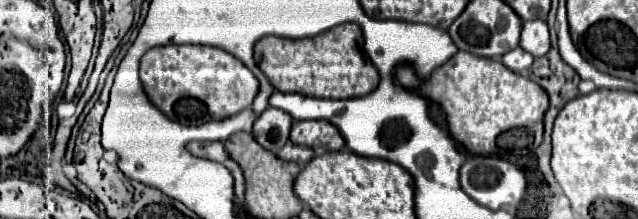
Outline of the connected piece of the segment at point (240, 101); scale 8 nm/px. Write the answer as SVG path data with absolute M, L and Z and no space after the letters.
M166 45L148 49L140 61L140 81L148 99L172 121L202 125L248 109L258 93L258 79L230 53L204 45Z

